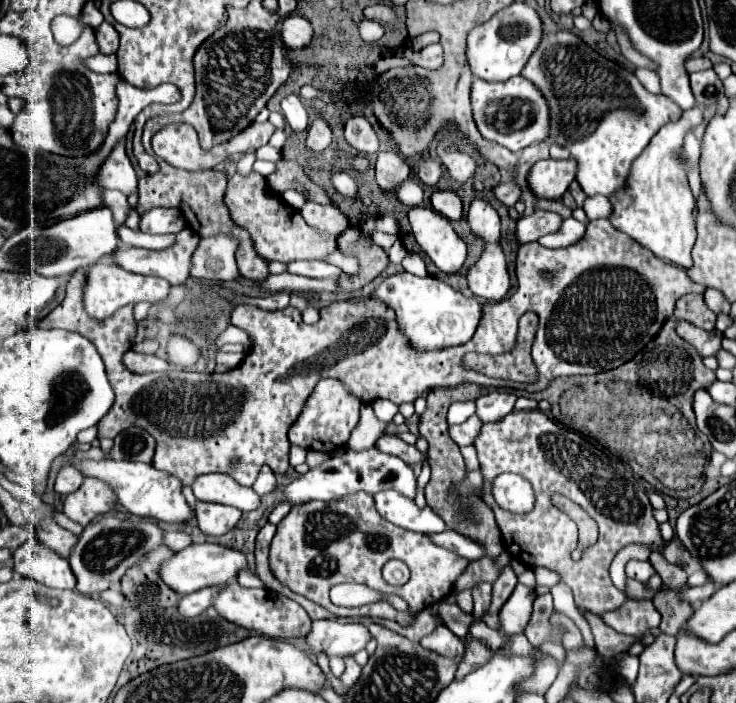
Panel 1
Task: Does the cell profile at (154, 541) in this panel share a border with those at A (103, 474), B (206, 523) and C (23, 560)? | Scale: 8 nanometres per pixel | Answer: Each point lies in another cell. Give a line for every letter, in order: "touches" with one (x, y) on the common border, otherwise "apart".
A: touches (146, 518)
B: apart
C: touches (72, 571)

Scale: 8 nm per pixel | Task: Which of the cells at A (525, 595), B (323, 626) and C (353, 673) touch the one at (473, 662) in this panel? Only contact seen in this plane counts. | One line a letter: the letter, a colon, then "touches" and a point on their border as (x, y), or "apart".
A: touches (483, 643)
B: apart
C: apart

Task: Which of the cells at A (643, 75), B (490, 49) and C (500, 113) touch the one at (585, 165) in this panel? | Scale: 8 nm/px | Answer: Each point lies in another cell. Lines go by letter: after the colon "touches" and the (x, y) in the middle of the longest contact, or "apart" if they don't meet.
A: touches (643, 85)
B: touches (532, 53)
C: touches (544, 98)

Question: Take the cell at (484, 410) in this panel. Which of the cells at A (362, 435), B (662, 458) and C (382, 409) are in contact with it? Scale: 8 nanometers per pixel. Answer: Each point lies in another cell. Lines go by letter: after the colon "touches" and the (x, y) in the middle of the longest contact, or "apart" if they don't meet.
A: apart
B: touches (511, 392)
C: apart

